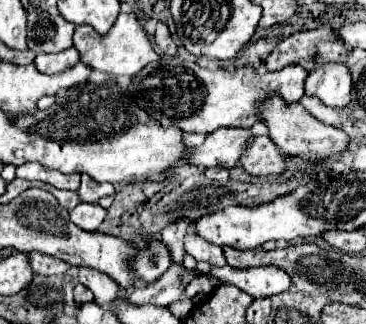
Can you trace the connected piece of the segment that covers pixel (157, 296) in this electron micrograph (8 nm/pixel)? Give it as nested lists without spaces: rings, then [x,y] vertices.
[[[171,264],[167,274],[163,274],[157,282],[141,288],[133,288],[127,292],[127,300],[141,306],[141,304],[157,304],[157,306],[169,306],[171,302],[177,302],[183,296],[185,286],[193,280],[195,276],[185,270],[179,264]]]

